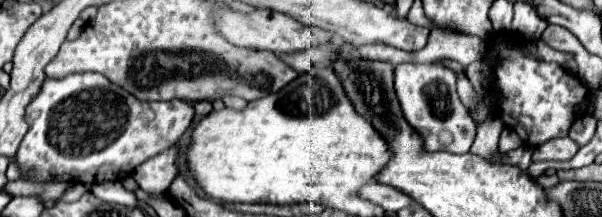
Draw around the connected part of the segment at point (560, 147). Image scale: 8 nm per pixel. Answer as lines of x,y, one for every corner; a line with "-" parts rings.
554,138
536,148
532,160
570,160
578,152
578,144
566,138

